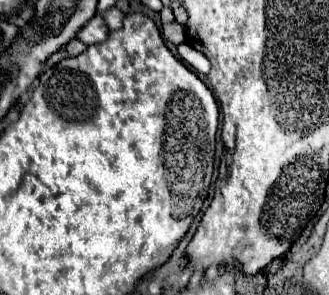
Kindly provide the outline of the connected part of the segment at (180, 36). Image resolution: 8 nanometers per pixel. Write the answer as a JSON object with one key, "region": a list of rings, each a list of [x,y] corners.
{"region":[[[172,21],[172,23],[164,23],[162,25],[162,35],[164,39],[168,39],[170,43],[174,45],[180,45],[186,41],[186,33],[184,33],[184,27],[178,23],[178,21]]]}

